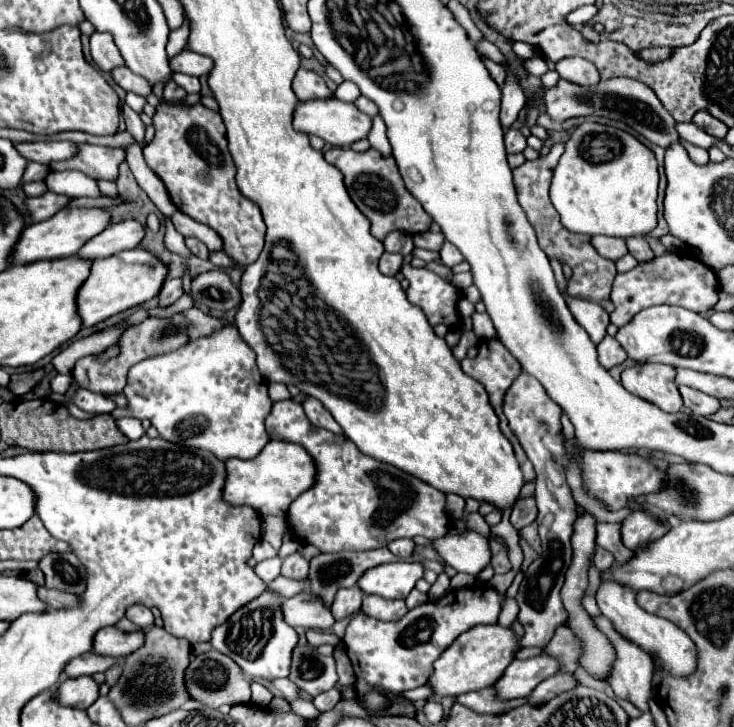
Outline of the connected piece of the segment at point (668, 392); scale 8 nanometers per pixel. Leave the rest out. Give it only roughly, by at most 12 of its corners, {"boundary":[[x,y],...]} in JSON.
{"boundary":[[628,367],[622,385],[632,395],[678,413],[682,399],[674,367]]}

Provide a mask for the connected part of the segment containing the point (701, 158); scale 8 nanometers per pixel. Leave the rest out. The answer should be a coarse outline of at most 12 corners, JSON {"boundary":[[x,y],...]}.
{"boundary":[[682,141],[690,159],[698,165],[708,163],[708,151]]}

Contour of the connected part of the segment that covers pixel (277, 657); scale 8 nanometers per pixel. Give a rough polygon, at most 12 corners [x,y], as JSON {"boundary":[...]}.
{"boundary":[[266,589],[212,633],[246,677],[288,677],[296,631]]}

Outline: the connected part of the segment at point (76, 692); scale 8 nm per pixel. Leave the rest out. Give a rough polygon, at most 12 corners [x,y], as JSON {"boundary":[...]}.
{"boundary":[[92,677],[64,679],[58,699],[88,709],[98,699]]}

